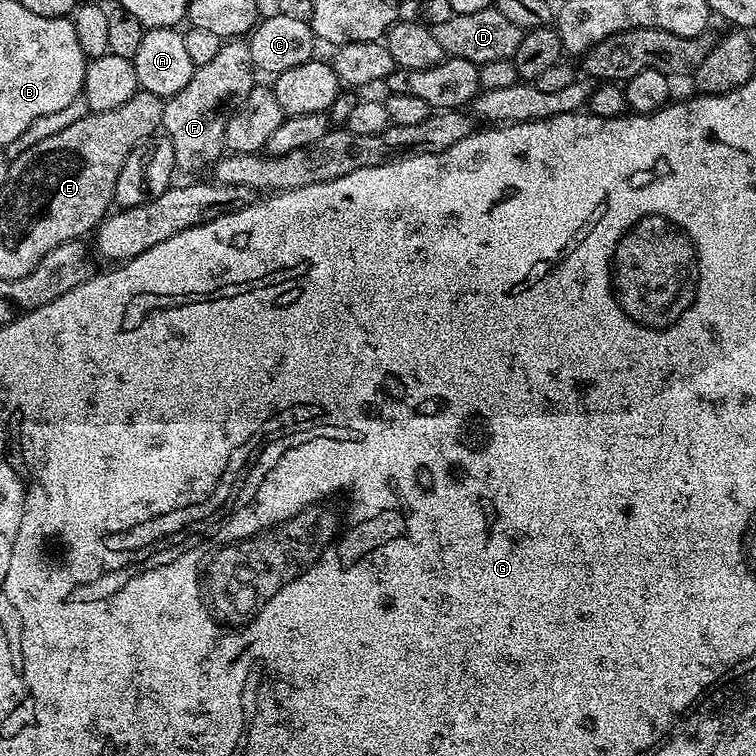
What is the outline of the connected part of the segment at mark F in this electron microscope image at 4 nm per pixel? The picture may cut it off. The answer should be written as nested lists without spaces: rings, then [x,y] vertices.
[[[233,38],[221,43],[218,54],[213,60],[206,62],[206,66],[193,71],[190,82],[186,82],[186,86],[182,86],[178,94],[165,99],[162,132],[170,138],[174,146],[176,167],[181,173],[200,172],[203,168],[211,169],[216,161],[225,155],[225,117],[222,113],[229,107],[228,99],[239,102],[246,94],[250,94],[254,86],[252,75],[254,69],[247,39]]]

